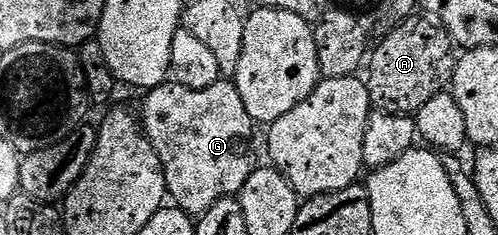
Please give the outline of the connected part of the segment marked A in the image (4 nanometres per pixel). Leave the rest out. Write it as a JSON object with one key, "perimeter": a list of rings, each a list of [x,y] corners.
{"perimeter":[[[404,20],[391,28],[390,34],[382,41],[382,50],[376,55],[374,53],[368,61],[368,71],[370,69],[371,73],[368,84],[373,104],[394,115],[401,114],[405,105],[420,107],[428,103],[430,98],[443,92],[454,80],[456,45],[450,34],[433,20],[416,20]]]}

